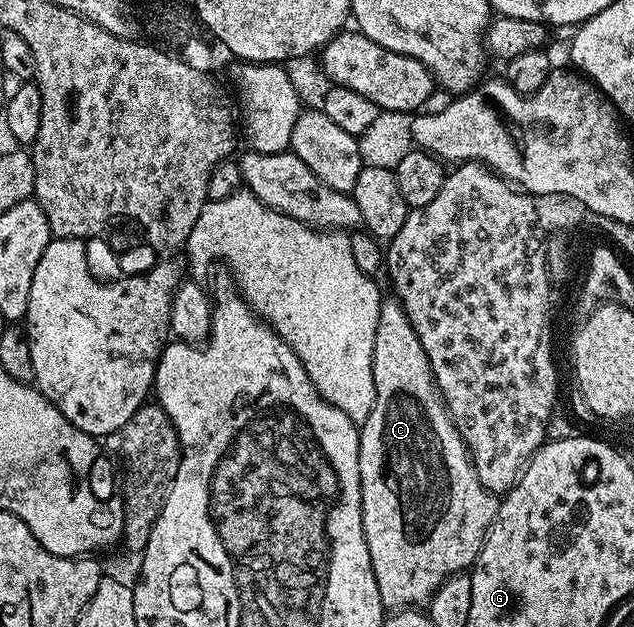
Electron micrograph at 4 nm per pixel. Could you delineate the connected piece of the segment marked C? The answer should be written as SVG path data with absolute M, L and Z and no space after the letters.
M387 297L383 300L383 308L377 319L377 341L373 349L373 381L375 382L375 404L369 413L369 417L359 427L359 468L361 469L361 521L365 529L365 545L369 545L369 561L373 565L373 577L377 581L377 593L381 597L384 608L387 609L415 609L420 605L430 604L433 593L451 575L459 571L467 571L479 557L479 550L491 523L499 511L500 500L492 492L487 491L481 483L475 466L471 460L471 454L467 451L467 442L461 437L447 412L447 406L443 403L443 395L439 392L439 386L429 365L429 357L405 313L398 299Z

